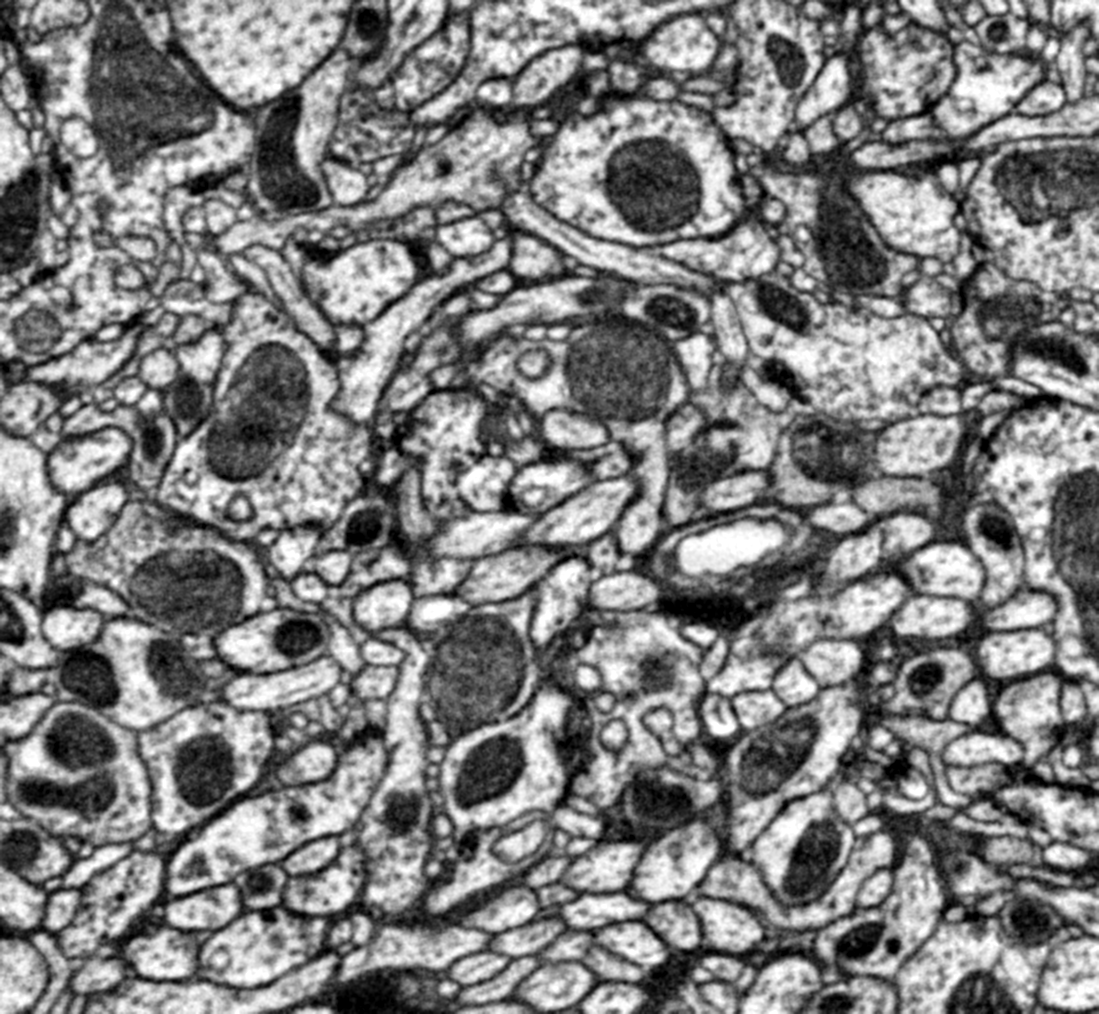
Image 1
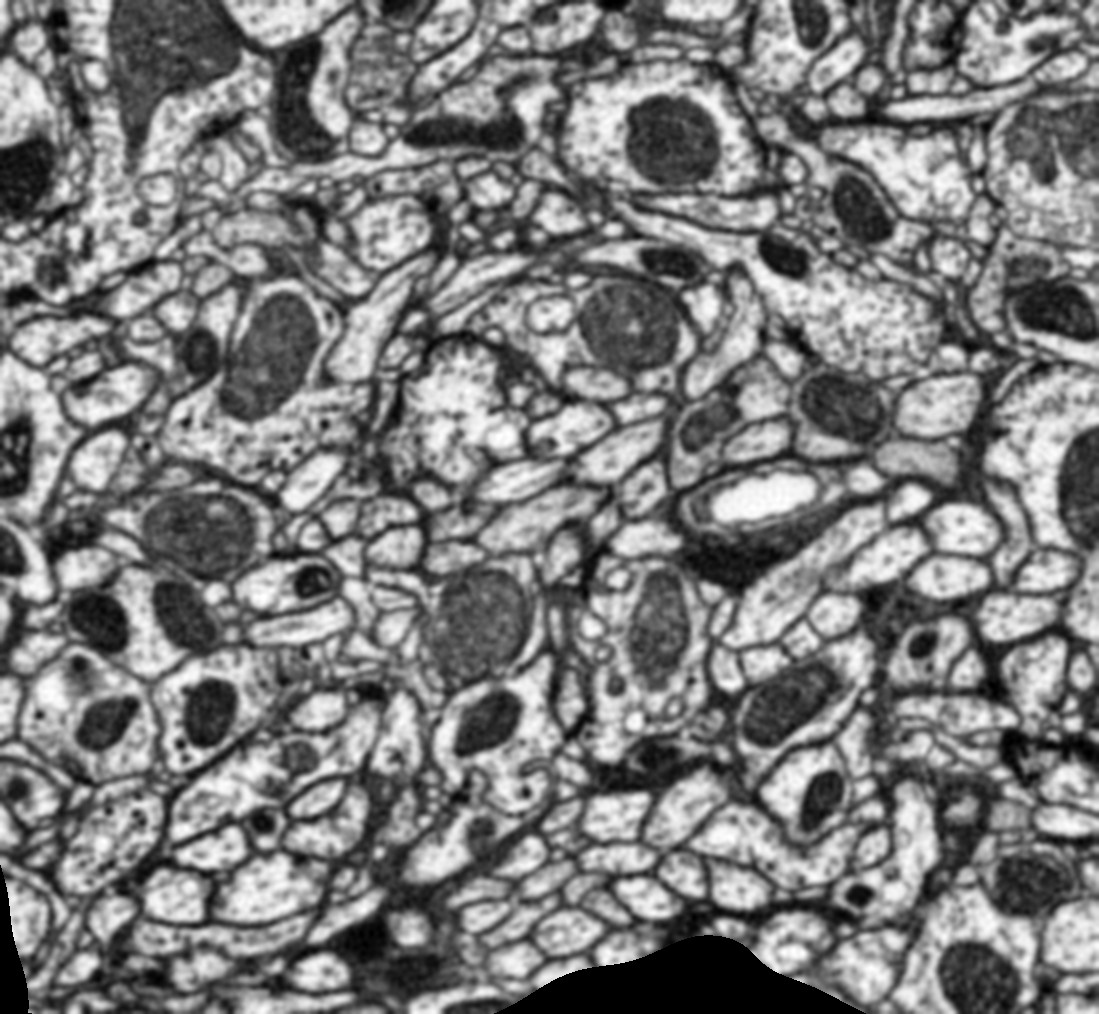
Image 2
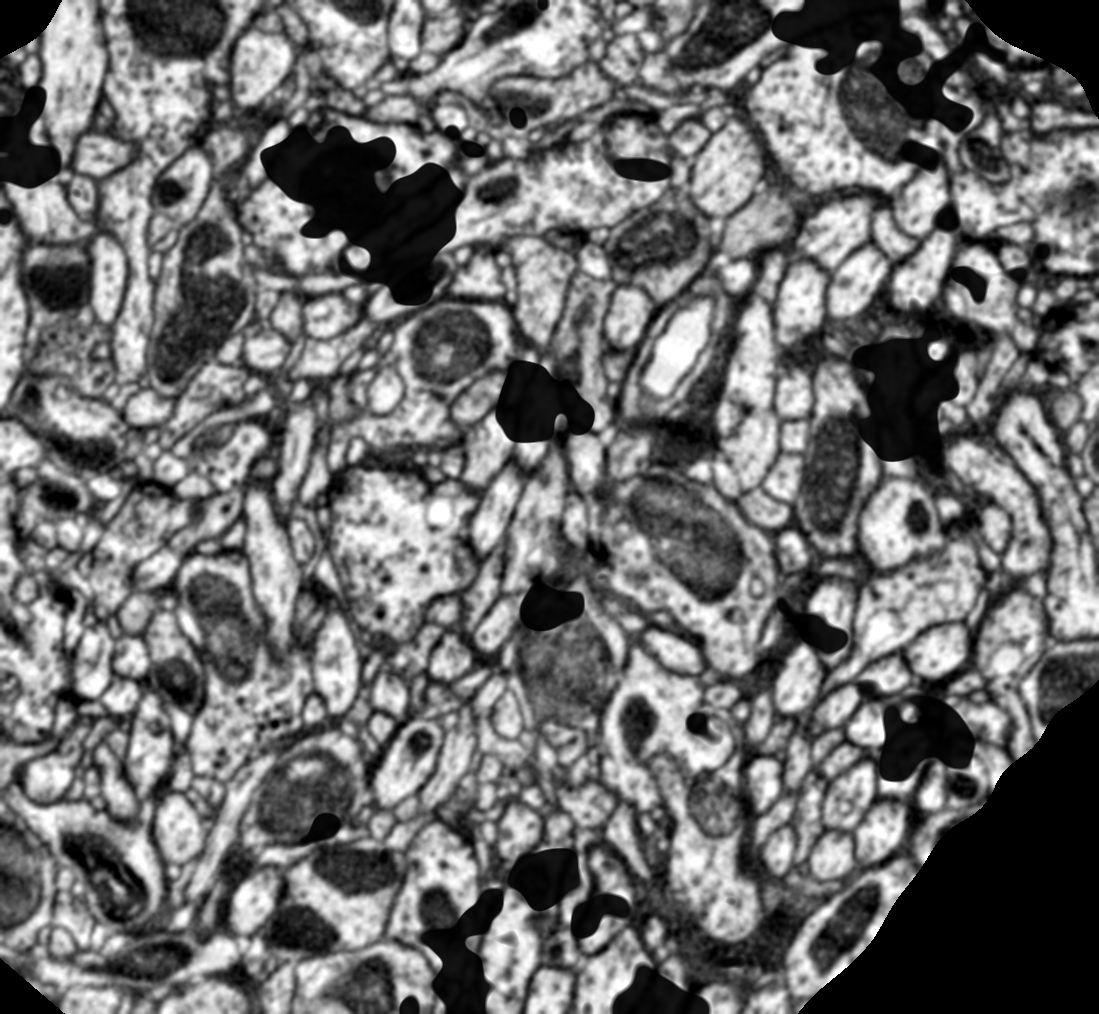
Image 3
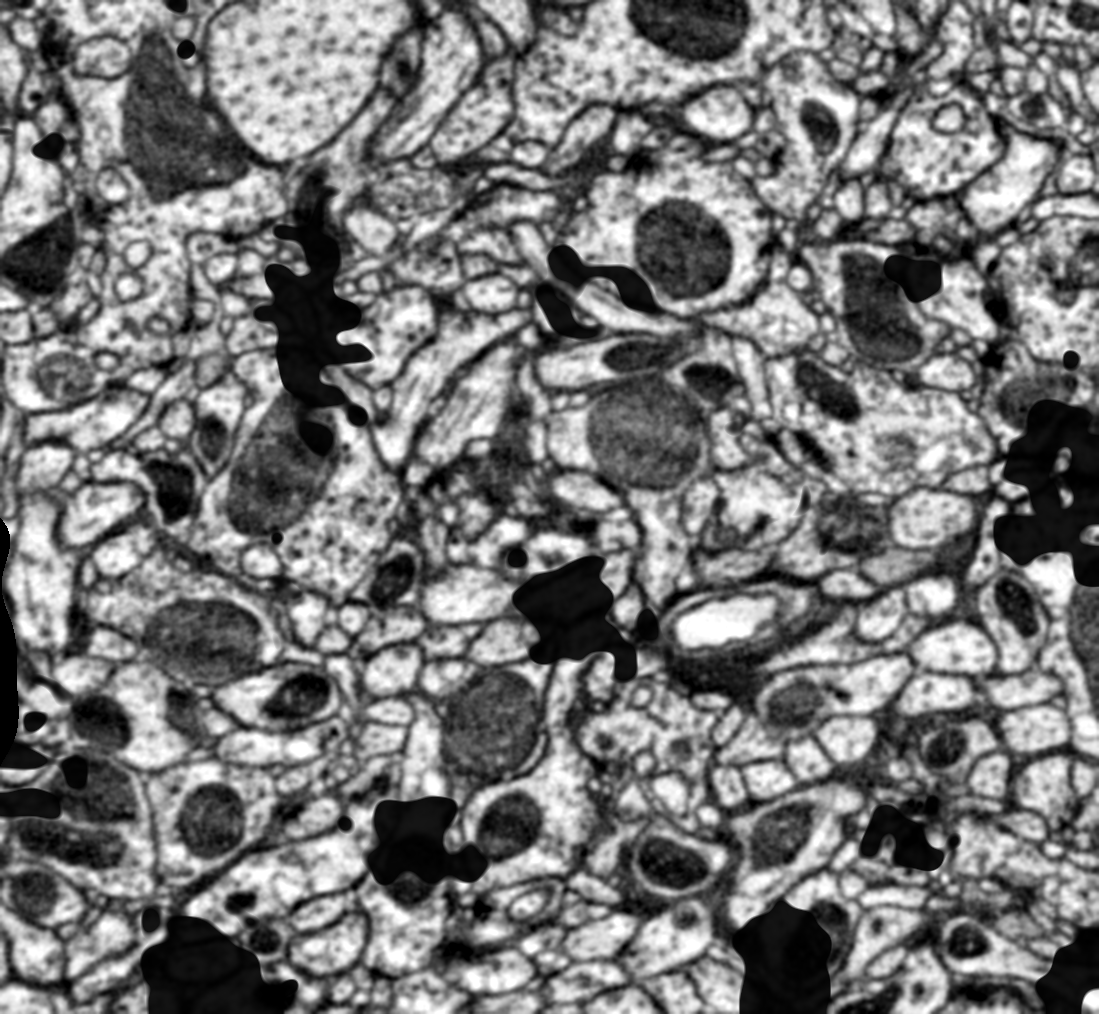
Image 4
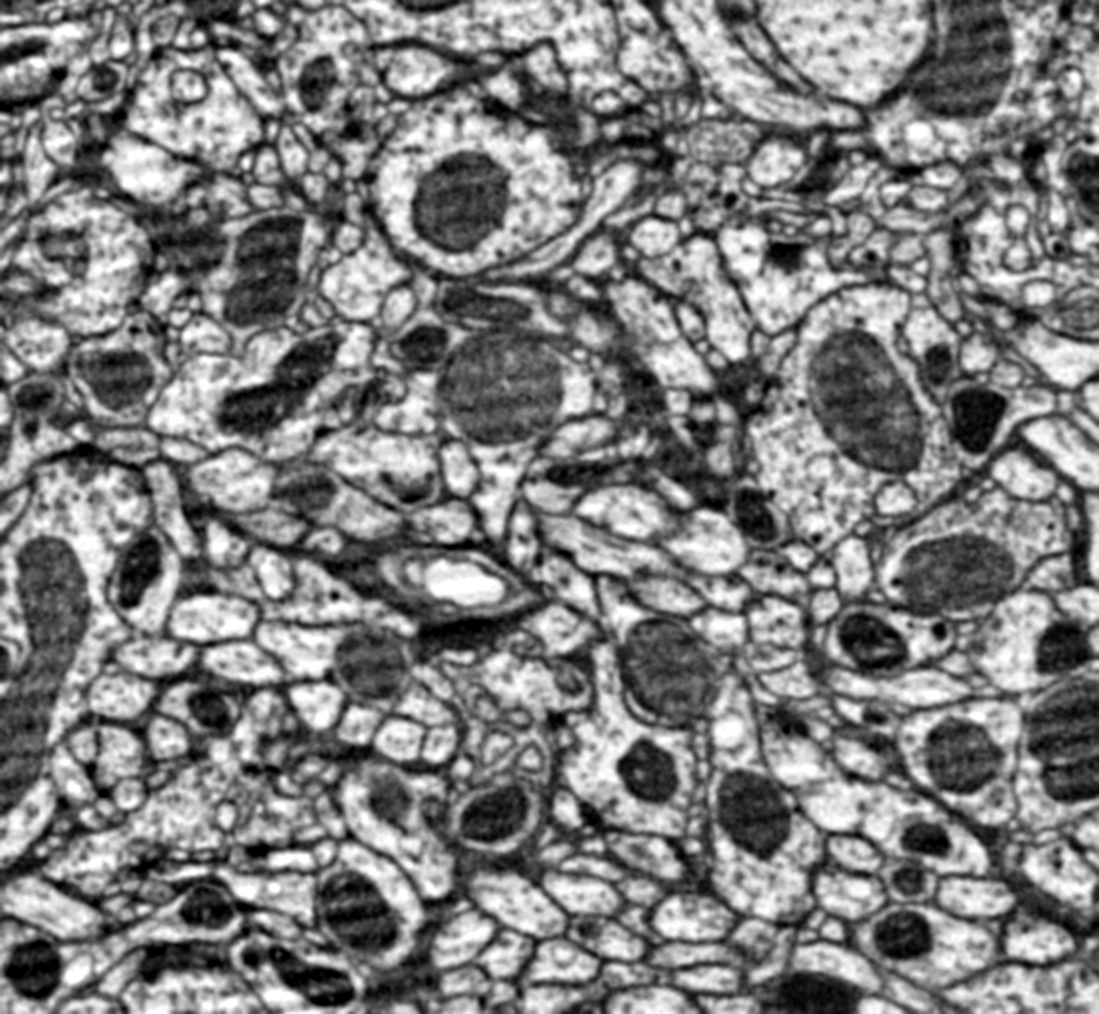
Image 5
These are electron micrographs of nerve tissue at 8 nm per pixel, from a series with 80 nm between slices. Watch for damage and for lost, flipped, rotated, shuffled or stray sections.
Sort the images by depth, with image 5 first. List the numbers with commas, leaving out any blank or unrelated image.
5, 4, 1, 2, 3

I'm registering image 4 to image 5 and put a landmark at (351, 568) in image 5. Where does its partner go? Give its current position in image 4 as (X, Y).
(805, 608)

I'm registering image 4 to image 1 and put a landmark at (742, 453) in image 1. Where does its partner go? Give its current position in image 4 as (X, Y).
(764, 522)

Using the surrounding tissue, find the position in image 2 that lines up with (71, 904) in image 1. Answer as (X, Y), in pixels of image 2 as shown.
(70, 845)

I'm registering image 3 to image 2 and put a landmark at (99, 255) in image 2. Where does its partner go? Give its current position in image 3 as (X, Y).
(31, 681)

